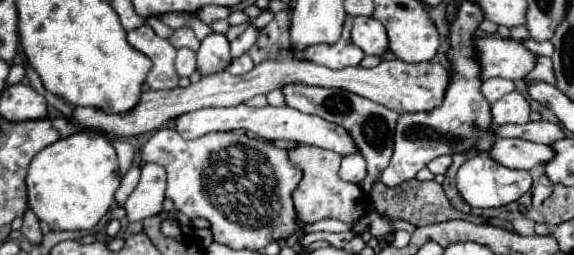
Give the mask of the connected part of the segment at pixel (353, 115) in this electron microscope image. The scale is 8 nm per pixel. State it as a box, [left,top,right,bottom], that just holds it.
[283,87,399,191]

